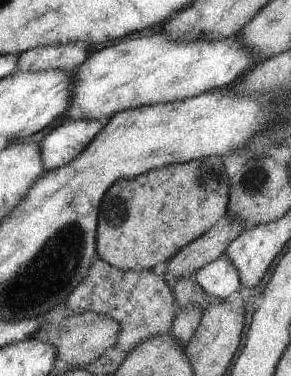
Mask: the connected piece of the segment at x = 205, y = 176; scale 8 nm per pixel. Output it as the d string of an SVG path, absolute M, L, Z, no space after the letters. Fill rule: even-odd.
M219 156L191 159L151 169L130 179L117 179L104 192L99 203L96 228L96 254L107 264L122 271L151 269L157 262L168 261L182 246L208 231L226 212L230 178L223 171Z

